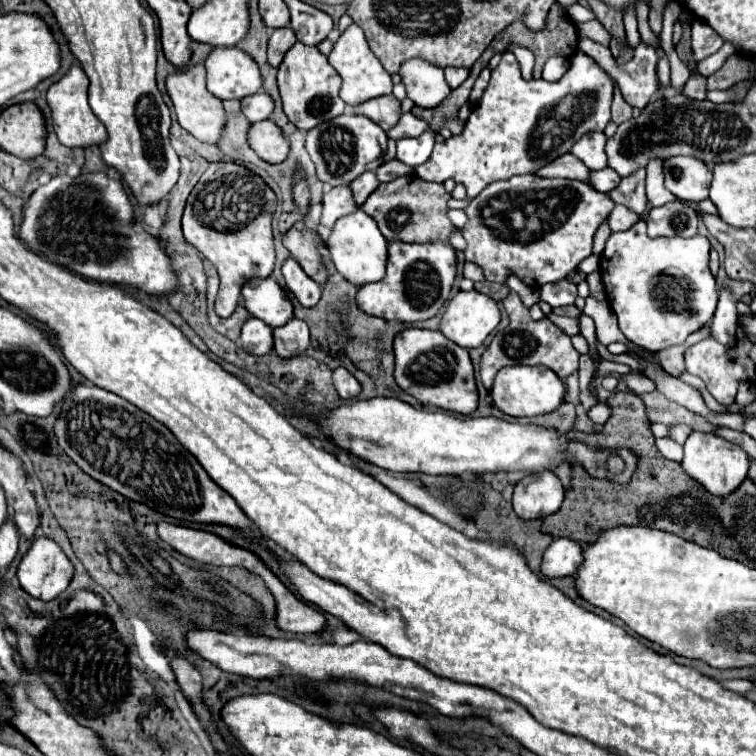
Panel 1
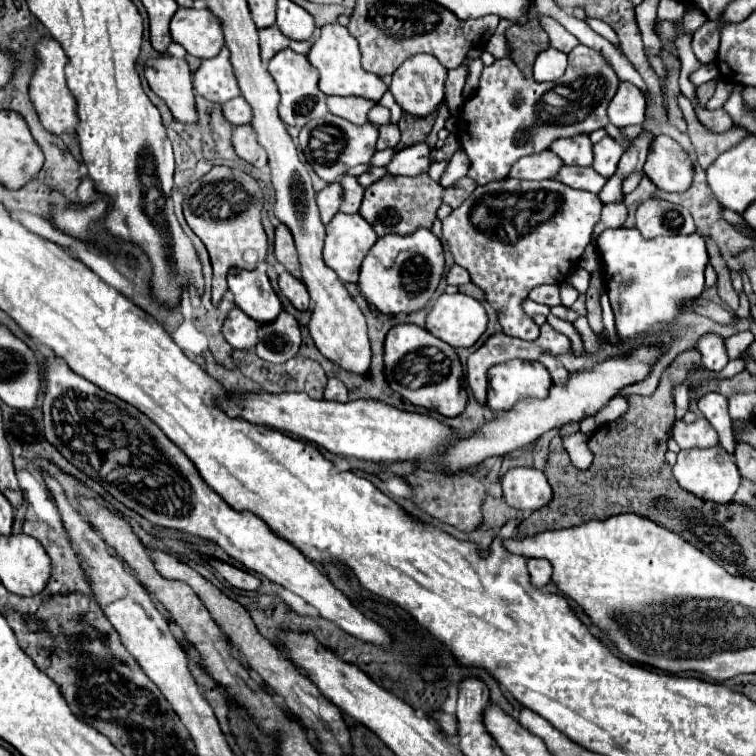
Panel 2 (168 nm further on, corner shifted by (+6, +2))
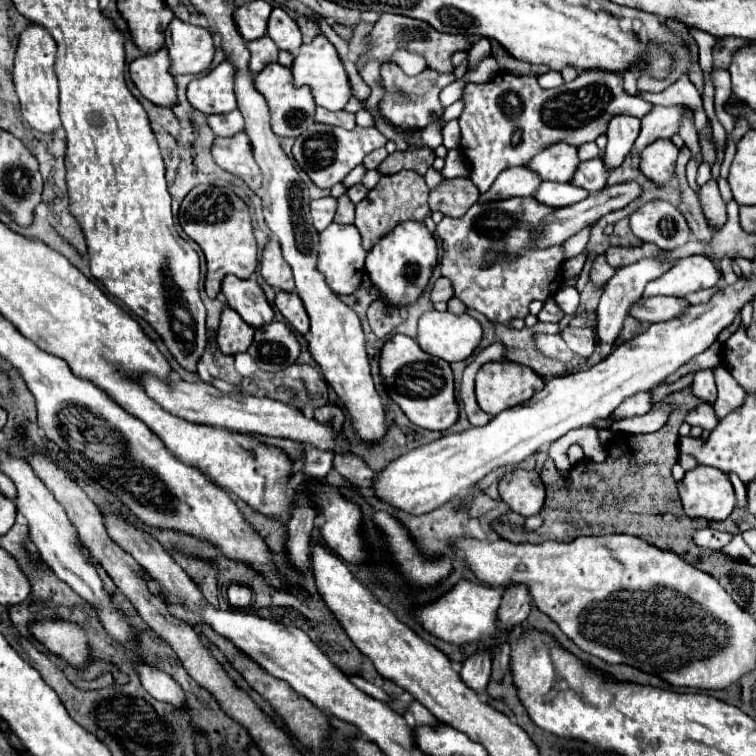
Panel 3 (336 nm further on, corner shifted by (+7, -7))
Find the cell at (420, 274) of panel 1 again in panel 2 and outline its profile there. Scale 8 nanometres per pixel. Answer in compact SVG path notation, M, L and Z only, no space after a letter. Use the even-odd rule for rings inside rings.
M417 229L409 235L385 235L369 249L361 265L359 287L371 307L385 315L413 313L425 307L433 297L445 271L441 241L429 229Z

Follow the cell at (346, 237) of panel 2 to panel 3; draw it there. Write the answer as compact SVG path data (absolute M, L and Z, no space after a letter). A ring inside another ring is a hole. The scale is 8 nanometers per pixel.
M330 224L324 232L320 232L320 246L318 246L318 270L326 276L328 286L336 294L352 294L362 286L364 280L364 258L366 250L362 246L360 232L356 226L344 224Z

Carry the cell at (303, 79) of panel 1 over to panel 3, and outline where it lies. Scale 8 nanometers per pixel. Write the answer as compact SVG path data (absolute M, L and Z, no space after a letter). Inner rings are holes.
M268 64L256 78L254 78L256 88L264 94L264 98L268 100L270 106L270 114L272 114L272 130L280 136L280 138L296 138L300 136L308 126L312 126L316 122L314 112L316 112L316 102L312 98L312 90L308 90L308 86L294 86L292 82L292 70L286 66L276 64Z

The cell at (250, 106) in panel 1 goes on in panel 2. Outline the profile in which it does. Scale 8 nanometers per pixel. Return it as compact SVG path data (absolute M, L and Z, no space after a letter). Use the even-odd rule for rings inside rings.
M235 97L233 101L223 103L223 117L231 125L245 125L245 123L249 123L249 103L243 97Z

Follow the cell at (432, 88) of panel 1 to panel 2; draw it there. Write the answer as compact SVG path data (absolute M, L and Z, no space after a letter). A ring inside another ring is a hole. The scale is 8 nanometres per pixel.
M413 55L407 59L395 73L393 81L389 85L389 91L395 97L395 103L405 111L415 117L427 117L437 109L437 105L445 99L445 79L447 79L447 69L437 61L433 55Z

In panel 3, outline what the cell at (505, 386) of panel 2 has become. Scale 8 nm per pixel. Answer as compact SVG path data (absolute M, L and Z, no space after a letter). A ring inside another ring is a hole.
M490 362L484 364L476 374L476 398L480 408L490 416L496 416L502 410L526 402L528 398L532 398L532 394L540 392L542 388L544 388L544 380L534 370L514 362Z

